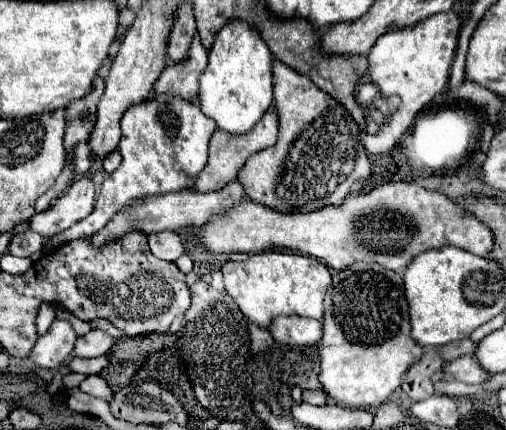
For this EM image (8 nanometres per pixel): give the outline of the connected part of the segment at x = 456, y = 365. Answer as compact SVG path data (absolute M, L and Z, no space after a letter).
M463 355L463 357L457 357L457 359L443 365L443 377L441 379L475 385L475 383L483 383L487 377L489 377L489 373L479 367L479 363L473 355Z

